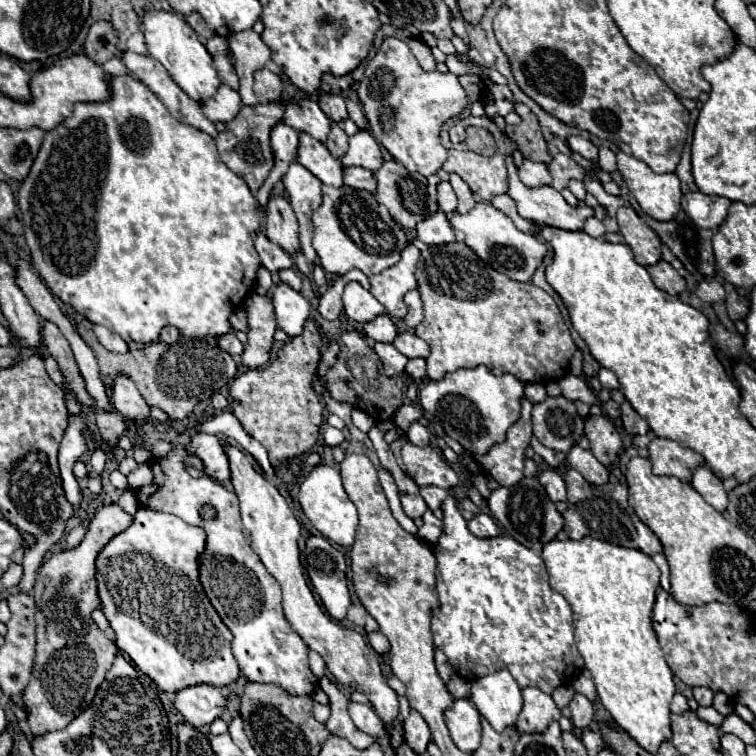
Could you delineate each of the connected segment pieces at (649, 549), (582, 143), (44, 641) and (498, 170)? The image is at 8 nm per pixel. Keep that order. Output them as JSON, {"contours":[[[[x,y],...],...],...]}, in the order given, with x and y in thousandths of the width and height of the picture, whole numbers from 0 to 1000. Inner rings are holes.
{"contours":[[[[751,620],[746,628],[749,636],[749,647],[751,647],[751,673],[743,679],[746,684],[746,702],[754,713],[770,713],[775,708],[780,710],[791,710],[799,713],[804,718],[812,721],[823,721],[823,724],[839,724],[847,726],[854,734],[868,734],[876,731],[876,718],[873,713],[844,687],[844,681],[839,679],[839,673],[831,665],[831,644],[825,642],[812,642],[812,639],[802,639],[802,642],[780,642],[762,620]],[[765,663],[770,663],[770,673],[765,676]]],[[[757,179],[757,181],[751,181],[751,194],[754,194],[757,200],[767,202],[772,210],[791,213],[791,194],[788,194],[783,187],[778,187],[778,184],[767,181],[767,179]]],[[[153,665],[130,671],[108,718],[101,726],[66,734],[50,755],[42,782],[48,792],[48,869],[42,898],[29,917],[37,959],[45,972],[85,964],[98,948],[103,948],[122,930],[127,911],[148,882],[156,858],[138,843],[119,816],[119,808],[132,800],[127,787],[124,739],[132,726],[151,708],[172,697],[172,692],[175,681]]],[[[622,152],[614,157],[615,161],[619,167],[624,165],[627,168],[646,171],[651,176],[651,181],[656,184],[656,202],[651,208],[640,208],[640,205],[632,205],[632,202],[624,202],[624,200],[595,197],[593,200],[593,210],[587,216],[587,226],[608,231],[619,242],[619,247],[624,250],[624,255],[632,255],[640,266],[648,266],[653,258],[661,258],[661,255],[669,255],[672,253],[672,226],[669,226],[669,218],[667,218],[667,200],[669,197],[677,197],[677,189],[672,189],[672,187],[664,184],[664,179],[661,179],[659,168],[653,165],[653,160],[646,157],[642,152],[636,155]]]]}

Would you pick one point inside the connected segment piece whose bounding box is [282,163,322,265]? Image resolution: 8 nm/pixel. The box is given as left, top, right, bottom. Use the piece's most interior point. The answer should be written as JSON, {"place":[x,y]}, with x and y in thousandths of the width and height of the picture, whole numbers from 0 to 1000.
{"place":[403,251]}

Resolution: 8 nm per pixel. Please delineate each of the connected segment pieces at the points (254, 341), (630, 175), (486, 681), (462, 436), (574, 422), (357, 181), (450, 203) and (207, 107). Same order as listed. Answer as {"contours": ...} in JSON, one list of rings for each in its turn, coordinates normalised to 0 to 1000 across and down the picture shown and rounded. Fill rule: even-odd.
{"contours":[[[[331,388],[325,393],[325,414],[328,414],[328,456],[323,459],[320,480],[331,488],[339,488],[354,480],[357,462],[362,454],[365,417],[360,396],[354,390]]],[[[817,202],[817,226],[833,255],[841,261],[844,271],[854,284],[868,292],[886,292],[899,279],[902,250],[894,229],[865,229],[852,213]]],[[[669,885],[627,901],[622,925],[656,967],[683,959],[690,935],[690,914]]],[[[640,483],[630,488],[606,488],[582,504],[566,504],[556,517],[556,536],[624,602],[643,602],[648,591],[669,581],[672,565],[688,554],[688,533],[693,528],[693,507],[680,496],[651,496]]],[[[722,525],[704,544],[706,578],[725,594],[751,599],[772,575],[772,554],[749,525]]],[[[455,221],[455,245],[466,250],[484,250],[489,255],[497,253],[495,229],[479,221]]],[[[593,239],[579,242],[579,274],[590,284],[598,284],[603,279],[603,255],[598,253],[598,245]]],[[[294,112],[288,118],[288,123],[275,131],[270,139],[267,139],[267,149],[278,157],[278,160],[294,160],[294,163],[302,163],[307,160],[315,147],[320,142],[320,131],[315,126],[315,120],[310,120],[307,115],[302,112]]]]}

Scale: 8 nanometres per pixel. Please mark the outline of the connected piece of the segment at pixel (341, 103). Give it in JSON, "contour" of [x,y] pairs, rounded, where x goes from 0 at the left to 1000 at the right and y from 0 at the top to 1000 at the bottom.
{"contour":[[[426,123],[423,131],[421,131],[421,136],[423,136],[423,144],[426,144],[434,155],[439,155],[444,163],[460,155],[460,147],[458,147],[458,131],[455,131],[452,126]]]}

